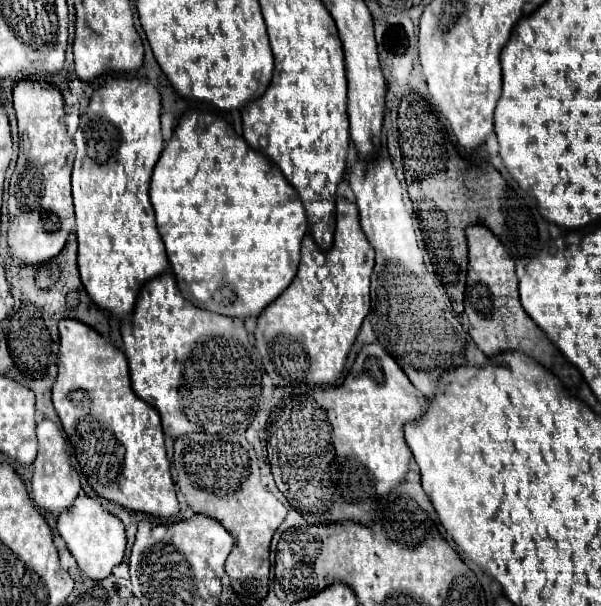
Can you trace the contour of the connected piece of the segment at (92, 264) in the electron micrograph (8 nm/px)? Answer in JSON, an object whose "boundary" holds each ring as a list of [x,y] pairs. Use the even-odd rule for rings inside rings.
{"boundary":[[[109,79],[93,93],[73,137],[77,155],[71,183],[81,281],[91,301],[119,319],[133,311],[143,281],[163,275],[169,267],[149,203],[149,179],[163,151],[159,109],[161,97],[153,83]]]}

